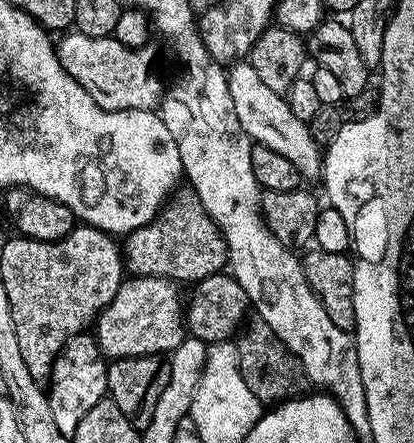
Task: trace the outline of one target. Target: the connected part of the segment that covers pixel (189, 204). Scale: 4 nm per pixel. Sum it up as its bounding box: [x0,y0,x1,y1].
[122,190,228,282]

